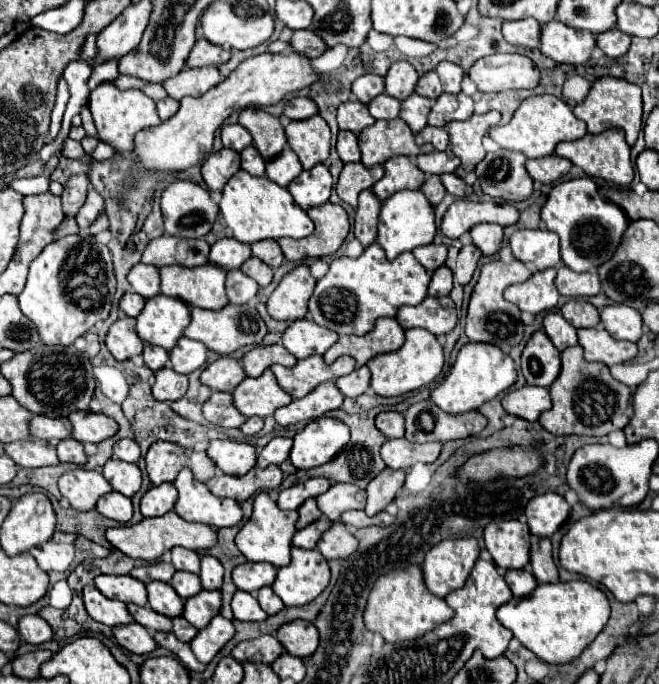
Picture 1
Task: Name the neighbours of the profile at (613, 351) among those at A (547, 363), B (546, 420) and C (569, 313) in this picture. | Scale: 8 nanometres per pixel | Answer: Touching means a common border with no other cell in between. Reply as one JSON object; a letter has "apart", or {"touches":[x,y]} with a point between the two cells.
{"A":"apart","B":{"touches":[591,360]},"C":{"touches":[588,327]}}

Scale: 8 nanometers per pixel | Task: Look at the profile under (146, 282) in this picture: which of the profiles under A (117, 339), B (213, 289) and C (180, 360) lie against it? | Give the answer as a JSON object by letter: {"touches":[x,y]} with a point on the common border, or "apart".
{"A":"apart","B":{"touches":[159,280]},"C":"apart"}

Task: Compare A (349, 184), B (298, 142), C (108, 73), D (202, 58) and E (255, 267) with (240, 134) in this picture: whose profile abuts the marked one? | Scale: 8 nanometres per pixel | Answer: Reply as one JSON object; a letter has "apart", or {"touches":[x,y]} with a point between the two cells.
{"A":"apart","B":"apart","C":"apart","D":"apart","E":"apart"}

